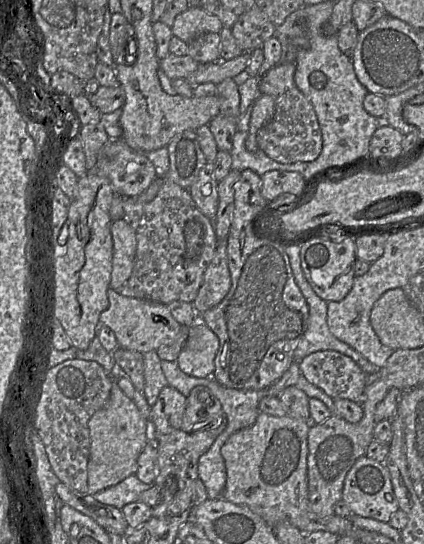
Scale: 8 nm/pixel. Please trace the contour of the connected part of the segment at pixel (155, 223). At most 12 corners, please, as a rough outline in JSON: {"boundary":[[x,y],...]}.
{"boundary":[[165,175],[124,202],[136,233],[117,292],[193,303],[218,244],[188,189]]}

